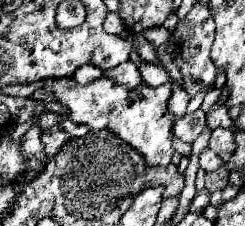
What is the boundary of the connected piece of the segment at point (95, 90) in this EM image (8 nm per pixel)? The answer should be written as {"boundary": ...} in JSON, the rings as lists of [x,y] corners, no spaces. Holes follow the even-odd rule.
{"boundary":[[[105,76],[85,86],[77,84],[73,78],[49,78],[45,80],[43,90],[51,92],[51,82],[55,100],[69,110],[69,120],[77,124],[87,124],[91,129],[107,128],[131,148],[135,148],[143,156],[147,166],[167,166],[171,162],[171,156],[175,152],[171,146],[173,114],[169,114],[167,110],[171,84],[149,88],[143,82],[137,86],[137,90],[127,90]],[[101,100],[105,100],[105,104],[101,104]]]}

